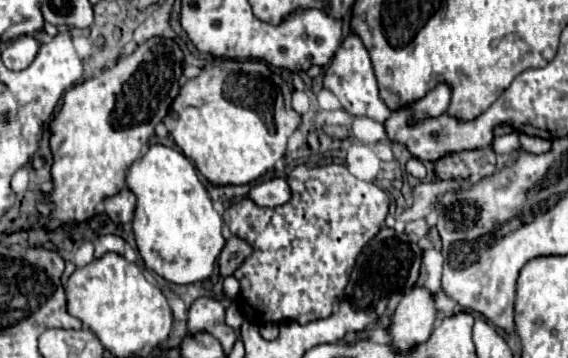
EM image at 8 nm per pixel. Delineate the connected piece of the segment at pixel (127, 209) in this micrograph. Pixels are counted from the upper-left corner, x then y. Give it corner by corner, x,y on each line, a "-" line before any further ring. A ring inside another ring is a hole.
124,188
116,196
106,198
104,204
106,204
106,214
116,224
124,224
124,222
132,220
132,214
134,214
134,208
136,208
136,196
128,188

